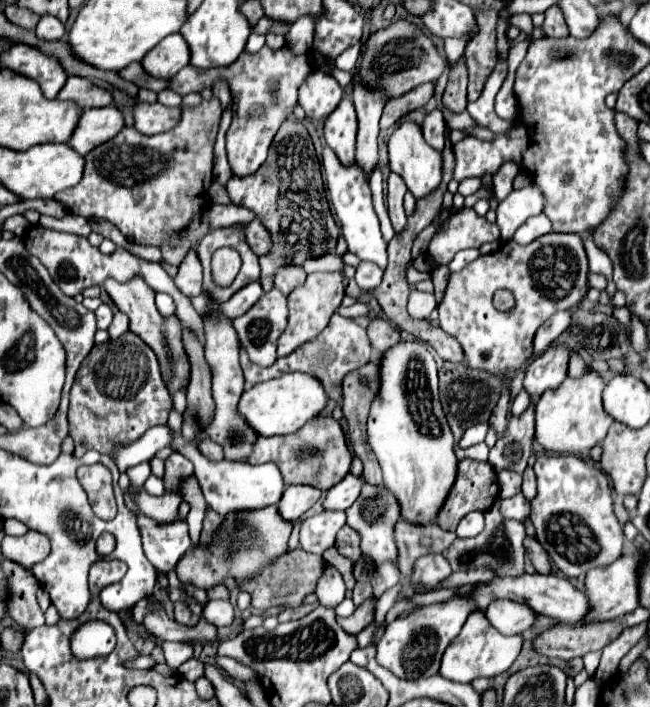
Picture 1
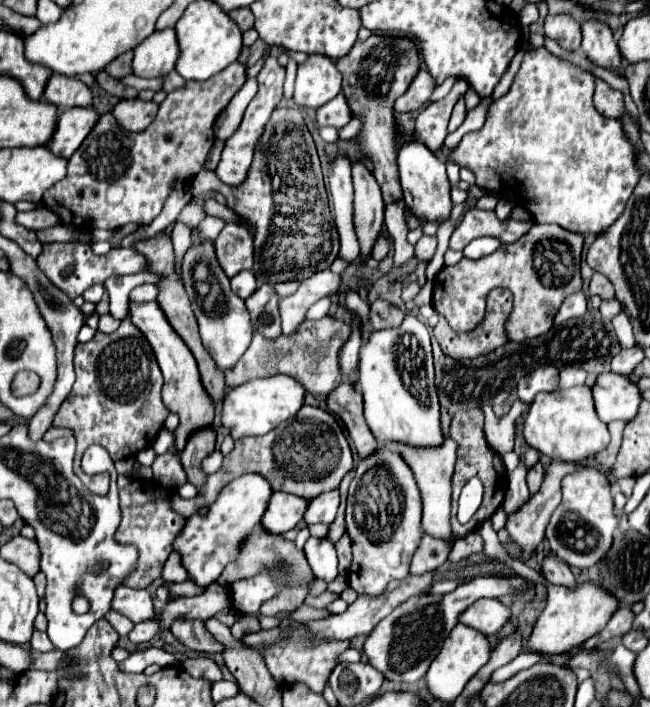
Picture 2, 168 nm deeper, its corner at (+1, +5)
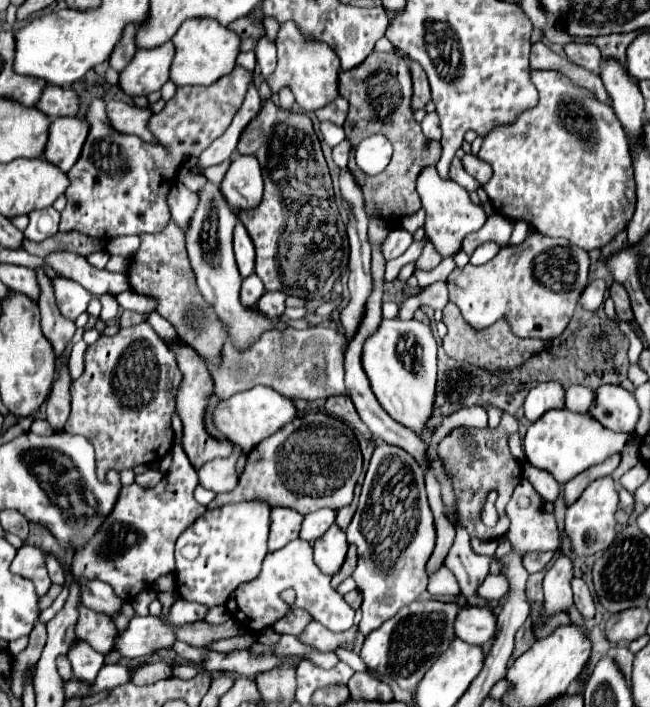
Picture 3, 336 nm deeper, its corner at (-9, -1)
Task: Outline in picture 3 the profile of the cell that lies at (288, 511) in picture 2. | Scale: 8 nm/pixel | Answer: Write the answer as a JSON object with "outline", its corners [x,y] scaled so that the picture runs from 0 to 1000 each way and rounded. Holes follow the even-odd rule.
{"outline":[[[442,717],[417,720],[417,751],[414,751],[414,779],[438,774],[445,765],[460,760],[466,728]]]}

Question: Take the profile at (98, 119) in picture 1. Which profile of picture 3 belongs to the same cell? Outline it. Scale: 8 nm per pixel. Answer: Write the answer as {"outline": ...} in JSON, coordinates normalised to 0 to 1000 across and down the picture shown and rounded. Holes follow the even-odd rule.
{"outline":[[[91,165],[75,180],[75,199],[66,222],[88,233],[94,242],[106,242],[134,197],[134,171],[125,165]]]}

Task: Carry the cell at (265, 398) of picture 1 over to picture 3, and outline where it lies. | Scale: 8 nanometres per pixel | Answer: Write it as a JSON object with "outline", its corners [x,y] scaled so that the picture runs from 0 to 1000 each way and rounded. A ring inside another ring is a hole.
{"outline":[[[408,545],[386,547],[374,556],[362,556],[358,562],[340,567],[328,584],[328,593],[331,593],[331,601],[337,604],[337,610],[358,629],[368,629],[377,638],[386,638],[392,629],[398,629],[398,624],[417,618],[417,612],[423,612],[426,607],[435,607],[435,601],[448,598],[454,590],[457,590],[454,570]]]}

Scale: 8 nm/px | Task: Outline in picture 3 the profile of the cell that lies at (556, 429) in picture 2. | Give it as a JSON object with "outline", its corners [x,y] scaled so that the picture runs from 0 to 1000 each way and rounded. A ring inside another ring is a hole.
{"outline":[[[866,576],[845,579],[832,593],[817,598],[805,621],[805,635],[817,658],[845,666],[860,683],[869,683],[885,672],[897,669],[900,663],[906,663],[909,658],[928,655],[934,646],[940,646],[940,641],[955,641],[968,618],[968,612],[946,612],[928,604],[906,587],[906,581],[885,584]]]}

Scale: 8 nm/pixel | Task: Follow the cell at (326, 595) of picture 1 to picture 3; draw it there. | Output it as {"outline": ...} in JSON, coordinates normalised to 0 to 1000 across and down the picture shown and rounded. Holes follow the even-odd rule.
{"outline":[[[509,743],[506,751],[485,765],[485,799],[503,813],[515,813],[525,805],[531,785],[534,785],[531,754],[518,743]]]}

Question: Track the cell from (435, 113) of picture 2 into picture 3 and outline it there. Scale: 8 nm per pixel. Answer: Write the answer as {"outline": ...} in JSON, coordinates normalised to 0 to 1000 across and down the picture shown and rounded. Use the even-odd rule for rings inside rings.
{"outline":[[[657,160],[657,165],[648,171],[648,180],[651,180],[651,191],[657,197],[669,197],[669,199],[678,197],[678,180],[675,180],[672,160]]]}

